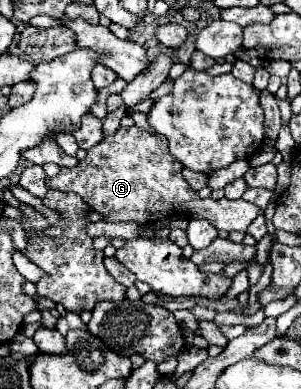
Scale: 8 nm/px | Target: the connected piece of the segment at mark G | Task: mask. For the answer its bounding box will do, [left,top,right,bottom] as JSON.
[46,125,262,231]

